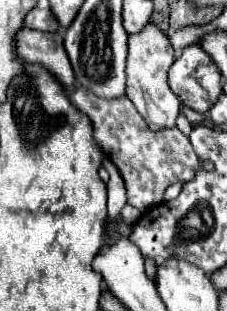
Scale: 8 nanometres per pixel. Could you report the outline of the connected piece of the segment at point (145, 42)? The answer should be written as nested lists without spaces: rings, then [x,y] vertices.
[[[148,23],[140,33],[130,35],[128,67],[126,67],[126,75],[128,75],[126,95],[152,131],[174,127],[176,117],[180,113],[180,99],[168,87],[168,69],[172,63],[174,63],[174,49],[168,37],[154,23]]]

